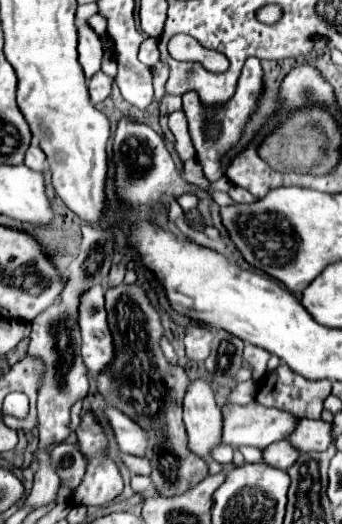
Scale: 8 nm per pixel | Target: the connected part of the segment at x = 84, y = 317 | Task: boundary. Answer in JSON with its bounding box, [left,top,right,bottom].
[78,285,114,373]

